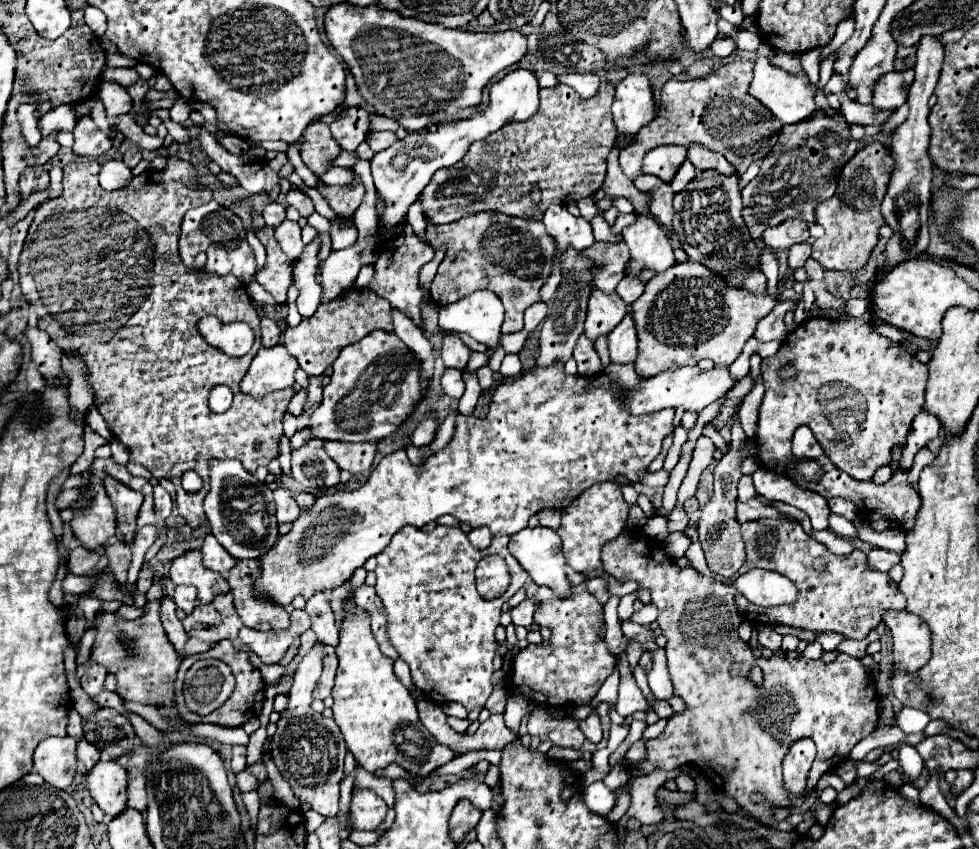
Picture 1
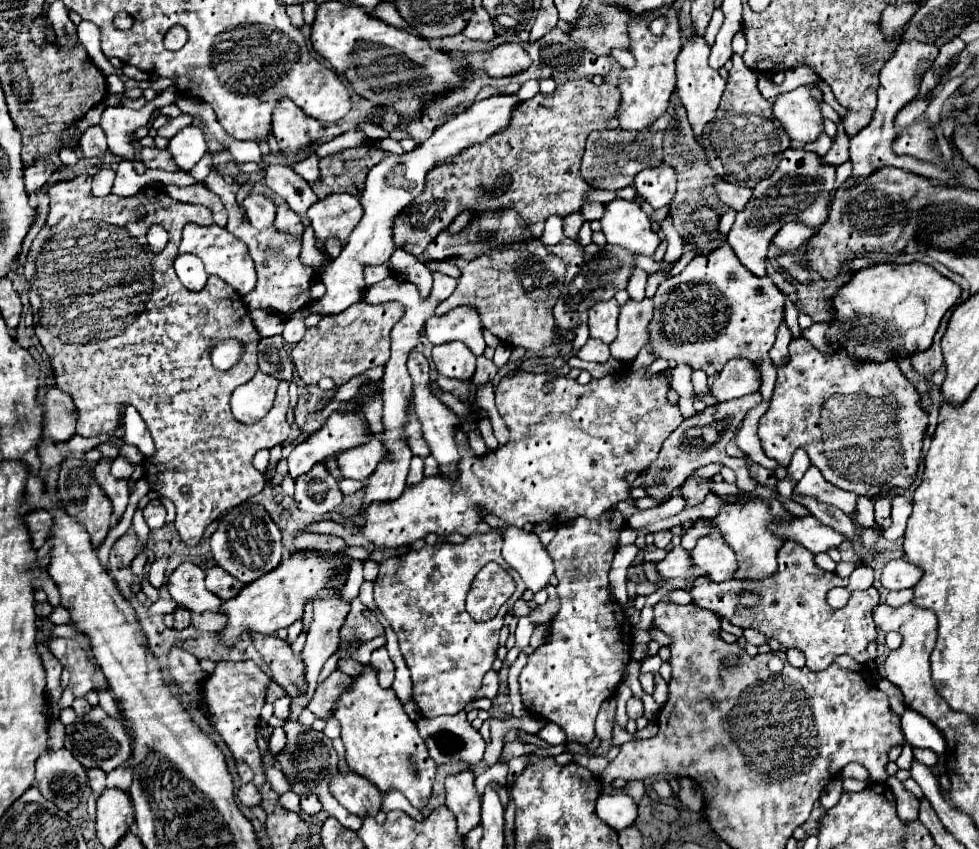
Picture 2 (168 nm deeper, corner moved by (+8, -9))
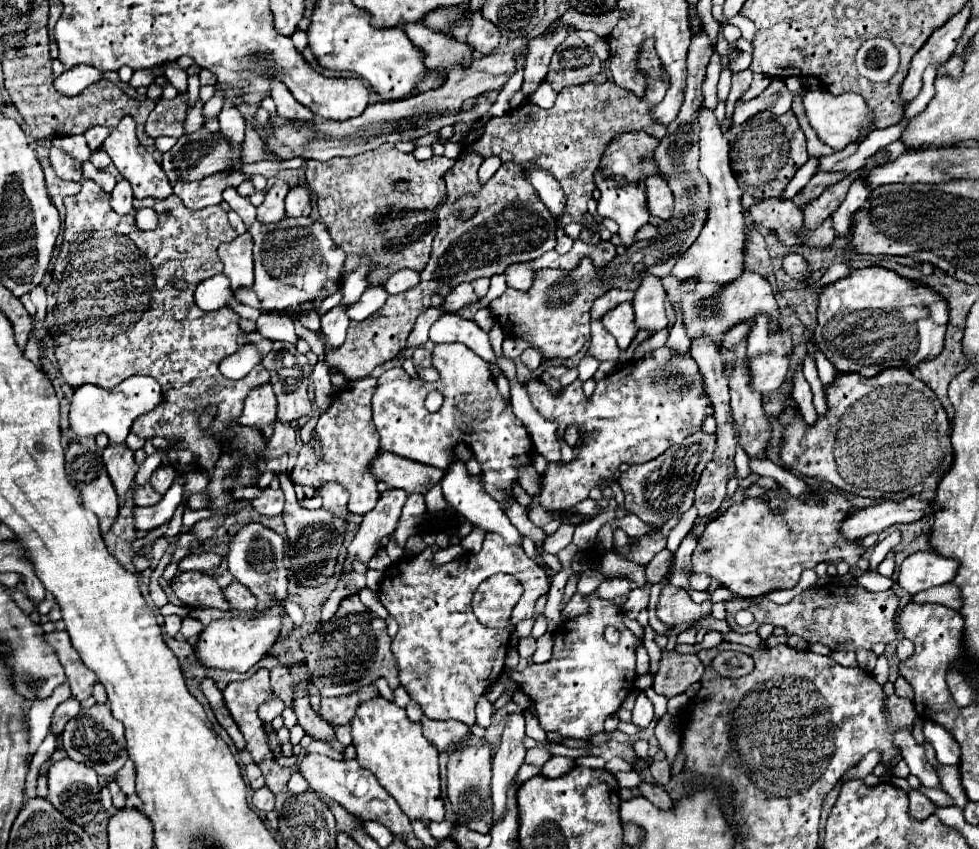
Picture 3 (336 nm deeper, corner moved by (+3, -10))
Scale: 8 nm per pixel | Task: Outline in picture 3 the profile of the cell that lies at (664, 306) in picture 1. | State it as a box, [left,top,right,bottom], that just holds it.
[679,271,781,377]

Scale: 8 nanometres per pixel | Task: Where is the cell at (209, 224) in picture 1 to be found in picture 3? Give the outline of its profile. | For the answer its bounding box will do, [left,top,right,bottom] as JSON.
[217,233,253,289]

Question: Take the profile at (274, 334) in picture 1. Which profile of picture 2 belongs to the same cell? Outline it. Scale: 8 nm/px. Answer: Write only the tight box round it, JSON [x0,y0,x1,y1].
[258,336,294,382]

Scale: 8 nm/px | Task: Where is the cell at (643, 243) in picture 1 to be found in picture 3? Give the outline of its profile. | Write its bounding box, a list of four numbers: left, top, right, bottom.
[595,173,651,247]

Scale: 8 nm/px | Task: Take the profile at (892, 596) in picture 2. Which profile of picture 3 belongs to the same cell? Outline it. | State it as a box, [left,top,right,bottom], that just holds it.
[911,583,961,609]

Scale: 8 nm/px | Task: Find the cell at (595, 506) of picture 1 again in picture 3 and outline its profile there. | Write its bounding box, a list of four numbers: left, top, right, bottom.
[509,593,641,739]

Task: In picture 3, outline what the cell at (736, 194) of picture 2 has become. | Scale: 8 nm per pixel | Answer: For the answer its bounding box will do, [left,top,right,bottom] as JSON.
[749,197,835,247]

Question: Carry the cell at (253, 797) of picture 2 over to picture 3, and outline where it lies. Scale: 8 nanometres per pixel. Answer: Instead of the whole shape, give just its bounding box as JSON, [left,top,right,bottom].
[253,787,275,813]

